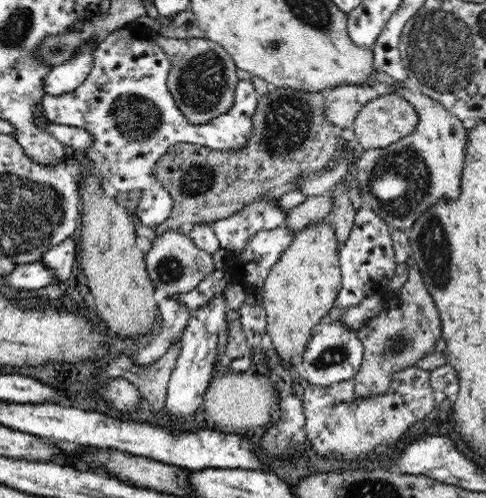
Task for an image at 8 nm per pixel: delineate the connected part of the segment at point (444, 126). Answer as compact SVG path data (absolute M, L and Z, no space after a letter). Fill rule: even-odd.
M400 85L391 89L413 105L419 115L416 131L387 148L362 151L356 173L351 177L364 200L392 229L405 230L440 200L453 200L460 195L461 175L465 162L467 130L440 102Z

